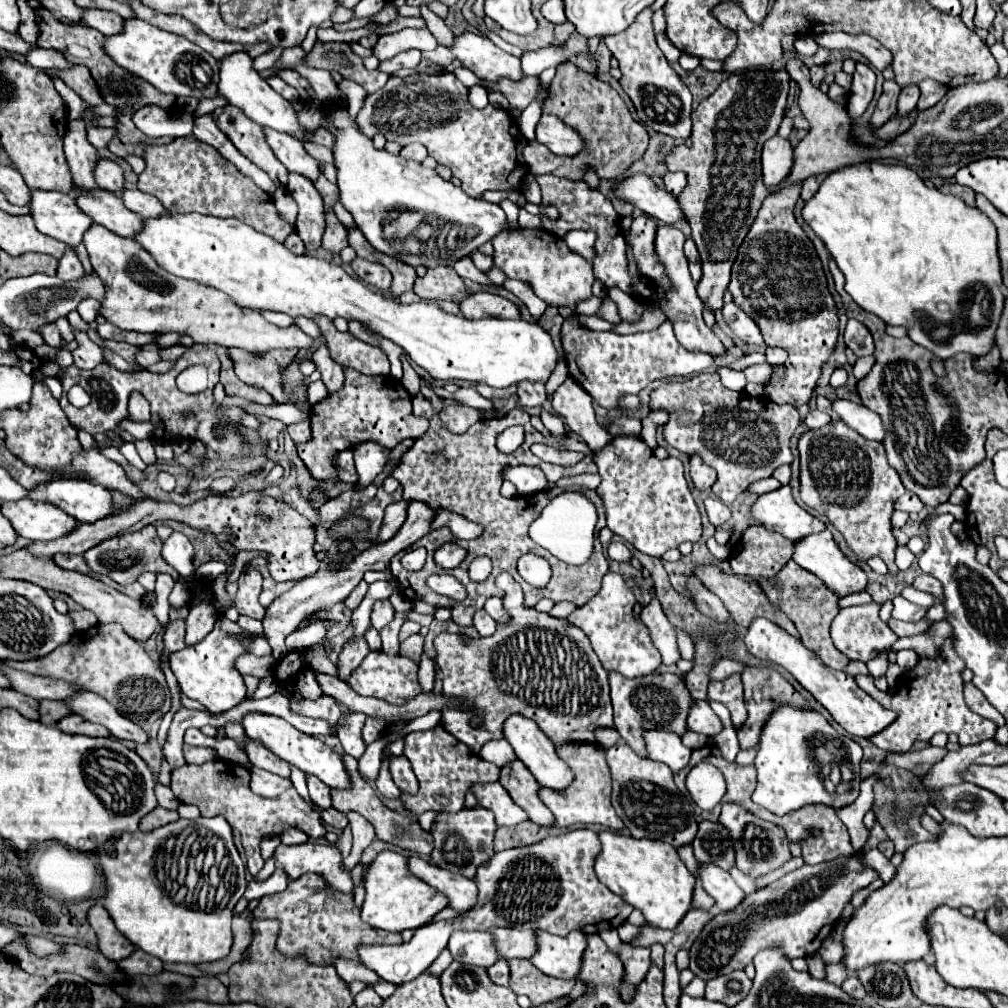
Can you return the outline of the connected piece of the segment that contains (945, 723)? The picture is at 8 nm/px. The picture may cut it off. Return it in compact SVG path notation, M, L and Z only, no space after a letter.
M947 638L945 644L941 646L941 652L935 658L919 658L917 666L905 678L905 686L901 686L895 694L877 690L871 674L855 676L855 682L869 696L873 696L883 708L897 712L897 720L891 722L887 730L881 730L869 740L885 752L907 752L911 750L915 740L927 742L937 732L945 732L945 734L955 732L959 736L961 746L971 746L971 744L989 740L995 734L997 726L991 720L977 716L975 712L967 708L963 700L963 680L961 680L963 668L965 668L965 662L955 652L951 652L951 638Z

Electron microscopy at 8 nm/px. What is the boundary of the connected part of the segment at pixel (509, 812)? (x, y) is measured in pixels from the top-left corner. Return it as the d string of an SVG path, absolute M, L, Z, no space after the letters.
M487 782L487 784L473 784L469 788L477 802L495 814L497 826L513 826L523 820L527 820L527 814L511 800L507 790L499 782Z

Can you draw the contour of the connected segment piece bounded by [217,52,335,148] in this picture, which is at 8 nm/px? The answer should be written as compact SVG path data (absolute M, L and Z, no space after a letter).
M233 52L227 54L225 58L221 58L221 68L219 68L219 90L217 96L223 96L231 106L243 110L253 122L261 124L261 126L271 126L279 132L289 132L295 138L311 138L317 144L323 144L327 148L335 146L335 136L327 134L325 128L317 128L313 134L305 132L299 122L297 122L297 112L291 106L289 100L285 100L281 94L277 94L263 78L261 74L253 68L253 58L247 52Z

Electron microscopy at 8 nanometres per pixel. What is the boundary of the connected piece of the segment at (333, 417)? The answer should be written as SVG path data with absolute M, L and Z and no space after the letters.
M345 368L345 386L337 394L331 394L331 396L319 400L311 408L311 432L313 432L313 436L311 436L311 442L297 446L297 450L299 450L301 460L305 462L309 472L313 474L313 478L327 480L327 478L337 478L335 468L331 464L331 456L335 452L353 448L355 444L365 442L365 440L373 440L381 446L397 446L405 438L417 438L421 434L425 434L427 428L429 428L427 418L415 418L411 414L411 394L401 386L399 380L395 380L393 376L365 376L365 374L359 374L357 370Z

